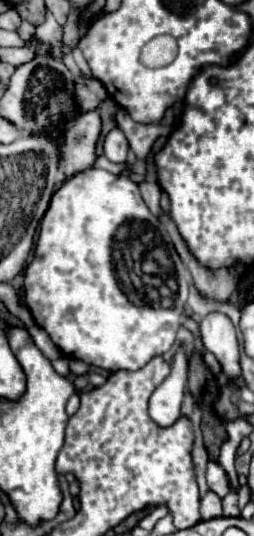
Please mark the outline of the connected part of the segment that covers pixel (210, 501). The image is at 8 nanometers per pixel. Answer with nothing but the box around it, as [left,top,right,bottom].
[201,492,223,520]

